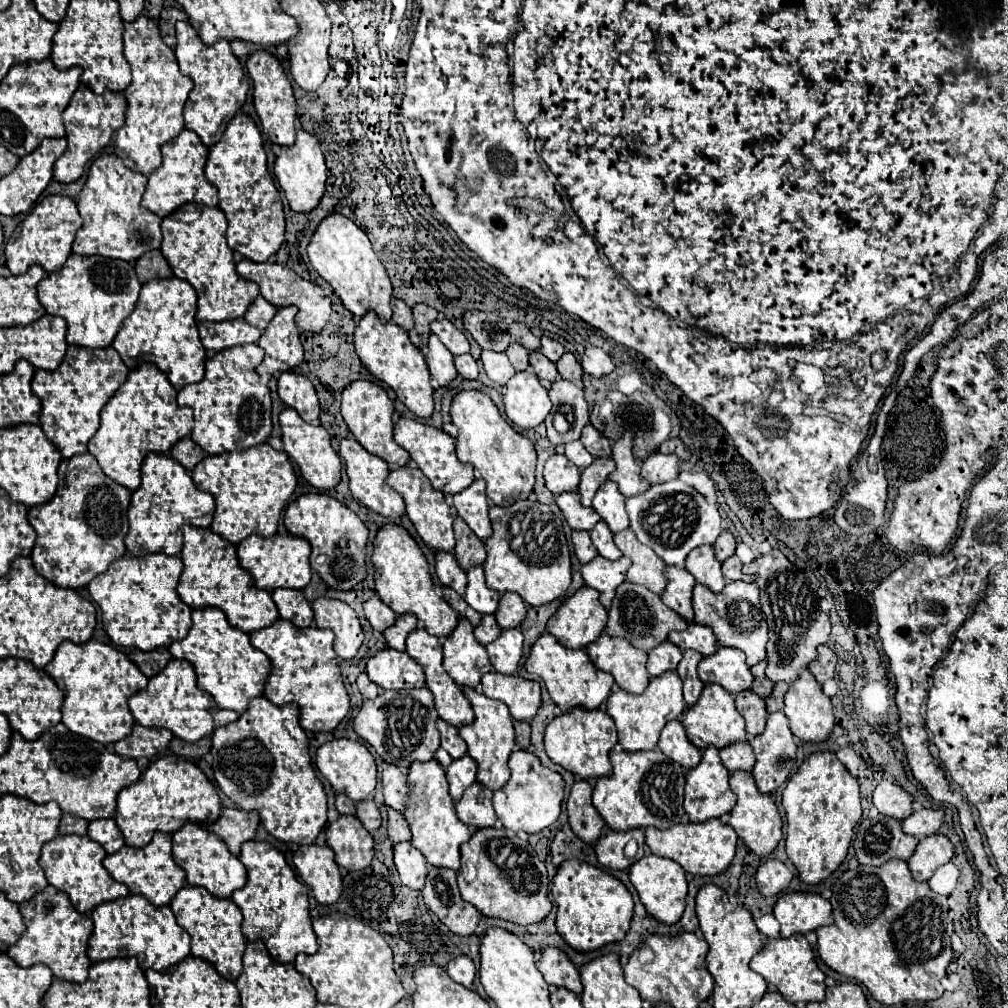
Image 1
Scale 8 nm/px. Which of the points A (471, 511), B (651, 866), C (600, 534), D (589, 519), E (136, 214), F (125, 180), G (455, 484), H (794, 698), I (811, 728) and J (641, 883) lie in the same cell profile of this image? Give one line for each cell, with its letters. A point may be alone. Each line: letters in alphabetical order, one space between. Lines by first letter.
A
B J
C
D
E F
G
H I

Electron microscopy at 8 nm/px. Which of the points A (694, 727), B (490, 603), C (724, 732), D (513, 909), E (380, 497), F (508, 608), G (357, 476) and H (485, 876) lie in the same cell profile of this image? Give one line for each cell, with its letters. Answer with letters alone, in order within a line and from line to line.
A C
B
D H
E G
F

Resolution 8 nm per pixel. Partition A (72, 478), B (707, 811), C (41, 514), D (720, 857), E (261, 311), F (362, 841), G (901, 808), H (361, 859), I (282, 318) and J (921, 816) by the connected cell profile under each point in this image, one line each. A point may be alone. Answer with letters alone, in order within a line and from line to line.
A C
B
D
E
F H
G
I
J

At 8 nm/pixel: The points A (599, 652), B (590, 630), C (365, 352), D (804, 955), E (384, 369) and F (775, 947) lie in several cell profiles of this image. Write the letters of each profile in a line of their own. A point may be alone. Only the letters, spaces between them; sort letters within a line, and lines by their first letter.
A
B
C E
D F

